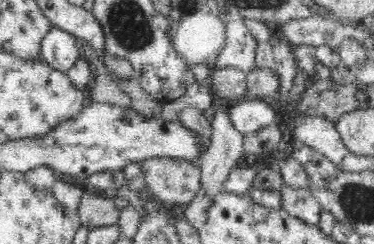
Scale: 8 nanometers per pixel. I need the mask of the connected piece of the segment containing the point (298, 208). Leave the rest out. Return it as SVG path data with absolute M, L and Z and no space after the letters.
M284 183L280 189L280 206L291 216L301 217L307 223L319 225L320 204L307 187L291 187Z

